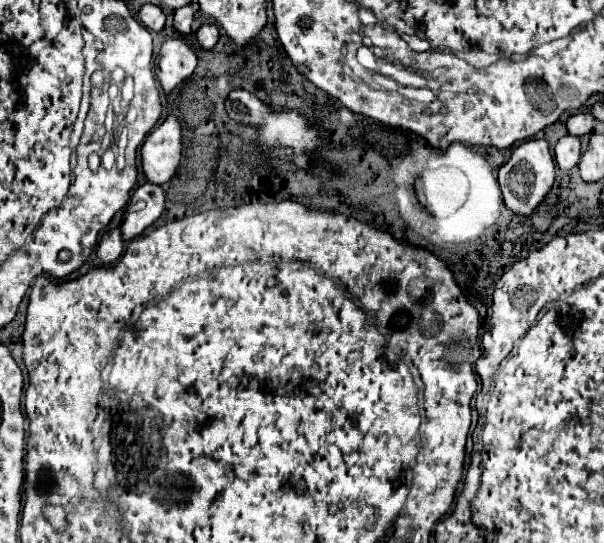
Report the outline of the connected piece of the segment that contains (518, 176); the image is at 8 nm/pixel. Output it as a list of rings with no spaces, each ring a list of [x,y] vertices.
[[[546,138],[522,142],[512,152],[510,160],[498,172],[498,182],[500,182],[502,196],[504,196],[504,204],[520,216],[530,216],[532,210],[544,200],[544,196],[548,194],[548,190],[554,184],[554,168],[556,166],[550,156],[550,146],[548,146]]]

